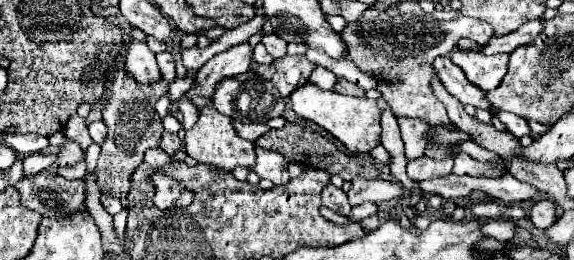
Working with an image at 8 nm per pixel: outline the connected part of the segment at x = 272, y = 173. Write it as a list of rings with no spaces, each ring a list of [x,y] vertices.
[[[256,147],[256,167],[252,171],[256,171],[262,179],[270,179],[274,185],[284,185],[290,181],[288,177],[288,161],[268,149]]]

